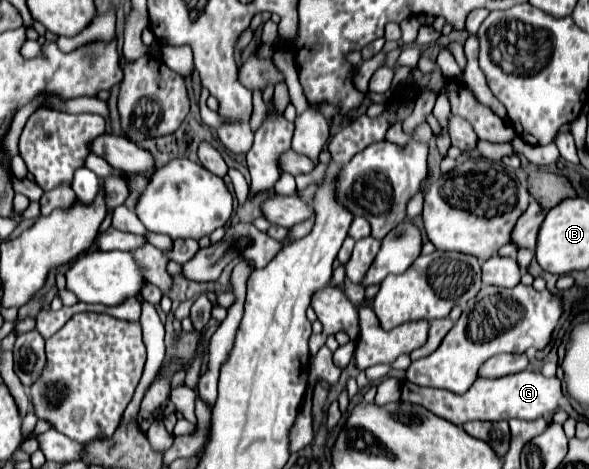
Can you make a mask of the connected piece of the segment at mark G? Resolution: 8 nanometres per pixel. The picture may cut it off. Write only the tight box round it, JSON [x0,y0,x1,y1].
[401,372,563,426]

